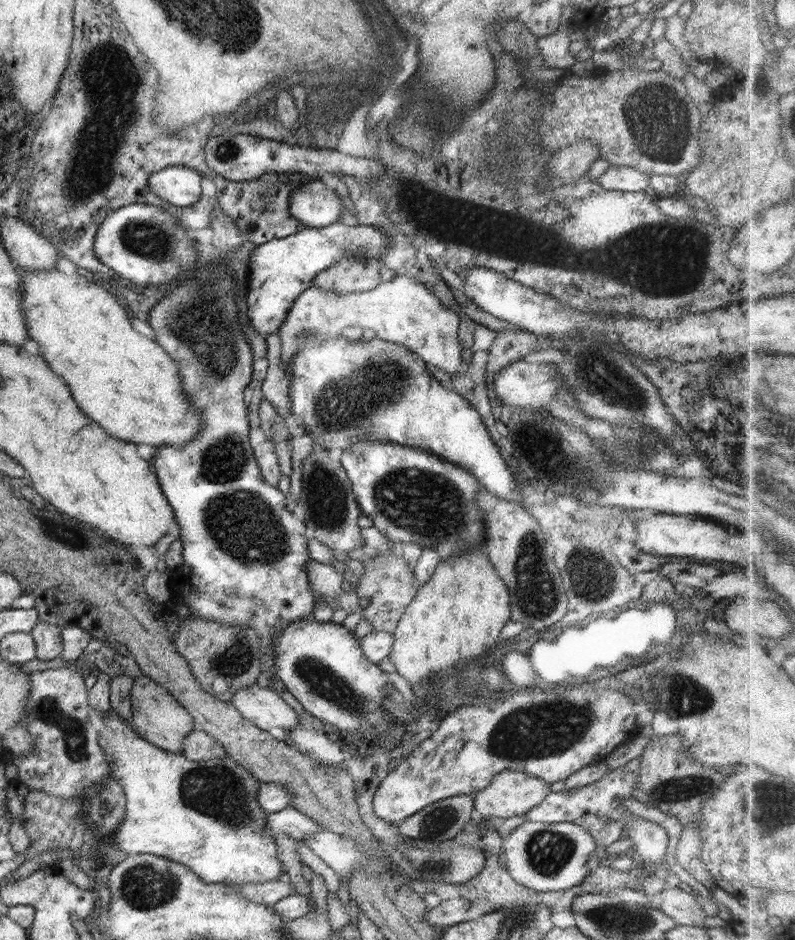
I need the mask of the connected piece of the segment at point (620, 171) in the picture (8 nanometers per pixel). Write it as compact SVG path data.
M611 165L597 181L604 188L620 192L643 192L650 184L649 176L642 172Z

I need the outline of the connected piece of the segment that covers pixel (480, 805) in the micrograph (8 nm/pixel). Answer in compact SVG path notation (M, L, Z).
M506 770L496 775L484 790L473 793L474 808L482 814L484 819L498 823L512 816L523 816L530 808L542 804L542 800L551 793L550 785L526 772Z

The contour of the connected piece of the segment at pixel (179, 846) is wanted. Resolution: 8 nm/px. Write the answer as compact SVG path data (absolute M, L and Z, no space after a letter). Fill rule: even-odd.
M111 711L110 715L102 717L104 726L98 732L98 743L104 751L106 762L110 764L110 775L122 785L124 795L126 795L126 812L123 817L122 824L118 826L116 834L112 836L114 846L118 847L120 851L124 851L126 856L136 855L153 855L160 856L164 859L179 863L190 868L195 872L200 879L206 883L227 883L227 884L262 884L262 882L275 881L282 876L282 872L286 869L283 863L278 860L278 843L272 839L270 835L266 835L264 828L266 828L266 811L260 807L258 803L258 788L260 788L260 781L248 772L241 764L238 764L230 756L226 755L221 759L208 759L205 761L192 761L188 760L183 754L174 754L174 752L166 752L150 741L144 740L138 732L134 731L132 725L128 725L123 719L120 719L114 712Z

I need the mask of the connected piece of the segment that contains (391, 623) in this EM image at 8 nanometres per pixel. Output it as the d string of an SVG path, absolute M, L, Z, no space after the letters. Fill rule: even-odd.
M399 545L396 548L393 547L390 554L380 556L376 553L362 564L364 564L363 567L366 572L359 579L356 579L355 591L360 599L370 598L370 605L361 614L362 619L366 619L372 625L374 631L393 634L405 614L406 608L414 600L418 590L421 588L418 580L415 580L414 568L410 568L406 558L400 555ZM381 557L382 560L386 558L387 562L383 563L380 560Z

